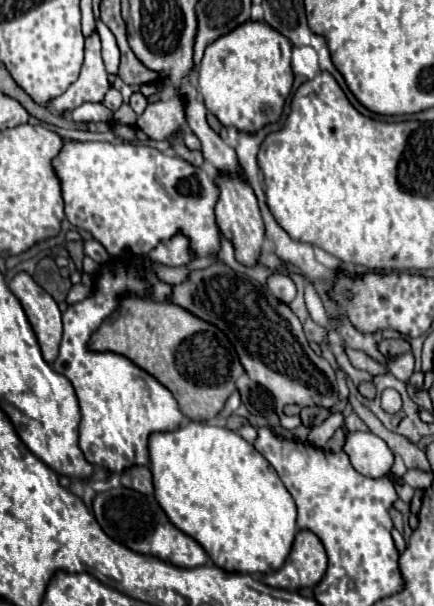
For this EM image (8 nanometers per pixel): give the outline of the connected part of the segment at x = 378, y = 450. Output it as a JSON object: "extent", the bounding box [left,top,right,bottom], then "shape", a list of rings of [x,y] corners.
{"extent":[343,432,393,476],"shape":[[[345,432],[343,452],[349,456],[353,468],[365,476],[385,476],[393,464],[391,448],[371,432]]]}

